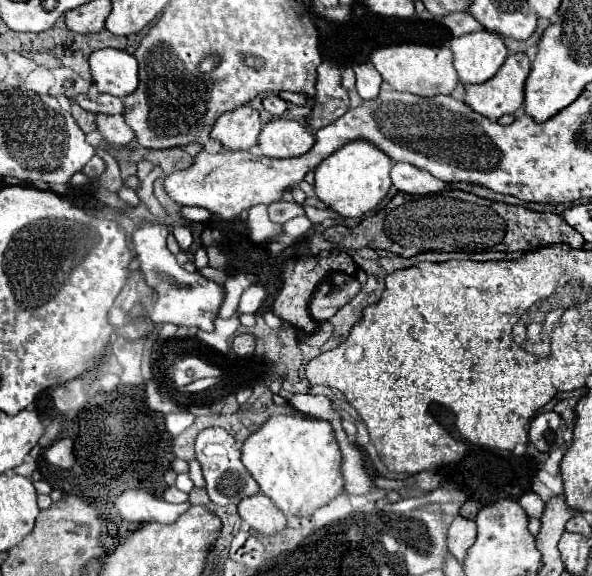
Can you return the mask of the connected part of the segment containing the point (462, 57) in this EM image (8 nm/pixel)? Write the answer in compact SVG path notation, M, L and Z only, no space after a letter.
M490 31L456 37L450 41L450 49L454 53L454 69L464 85L476 85L492 79L508 57L504 39Z

